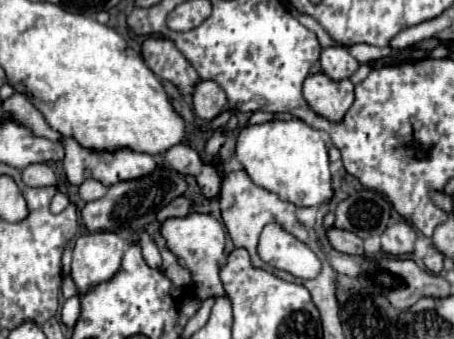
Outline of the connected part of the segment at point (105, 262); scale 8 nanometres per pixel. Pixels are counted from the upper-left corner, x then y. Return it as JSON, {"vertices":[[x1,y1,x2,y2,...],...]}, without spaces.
{"vertices":[[89,233,81,235,73,247,71,277,83,293,93,285,107,281,121,265,127,241,117,233]]}

